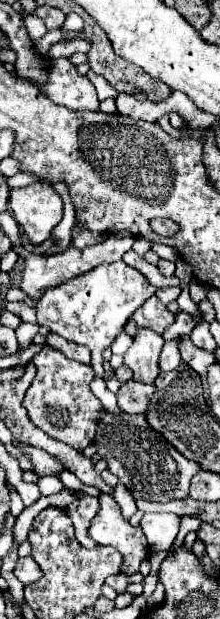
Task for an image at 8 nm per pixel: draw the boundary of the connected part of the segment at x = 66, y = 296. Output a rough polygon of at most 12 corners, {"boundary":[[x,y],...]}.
{"boundary":[[125,261],[49,289],[37,323],[103,351],[157,289]]}

